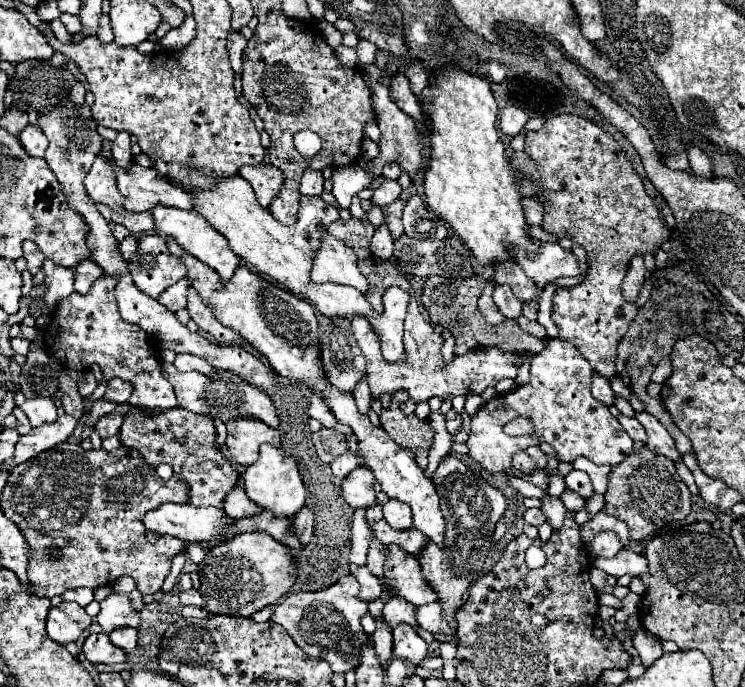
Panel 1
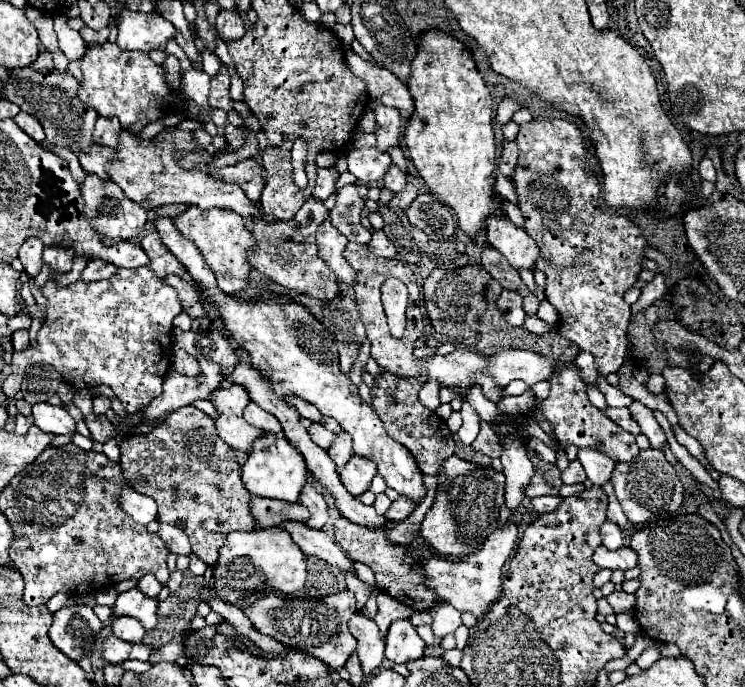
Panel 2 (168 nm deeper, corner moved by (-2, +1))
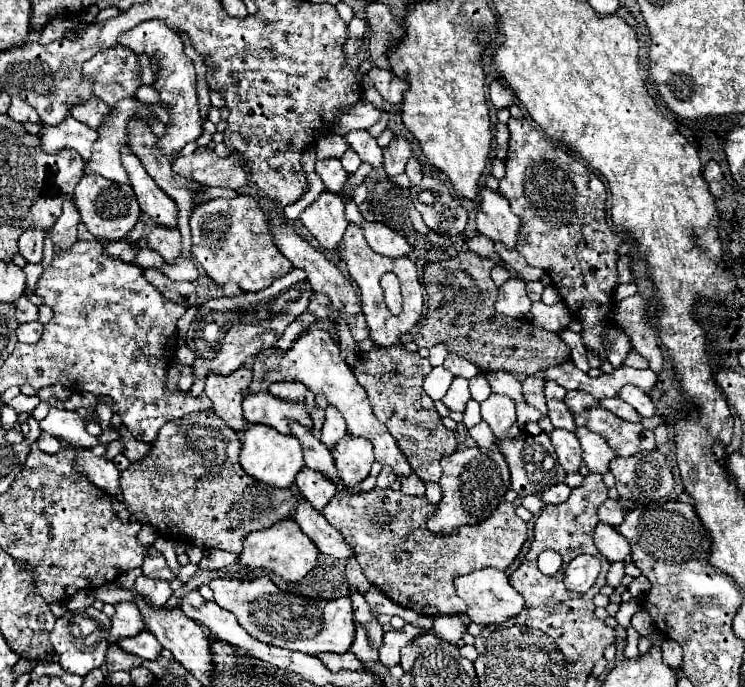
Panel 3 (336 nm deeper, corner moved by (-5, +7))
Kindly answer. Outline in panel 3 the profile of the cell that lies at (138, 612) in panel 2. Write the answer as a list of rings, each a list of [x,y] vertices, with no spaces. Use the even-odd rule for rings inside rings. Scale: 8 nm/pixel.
[[[145,575],[137,577],[135,587],[133,587],[139,595],[143,595],[143,599],[147,601],[147,605],[151,609],[161,609],[167,599],[173,595],[169,581],[161,581],[161,579],[147,579]]]

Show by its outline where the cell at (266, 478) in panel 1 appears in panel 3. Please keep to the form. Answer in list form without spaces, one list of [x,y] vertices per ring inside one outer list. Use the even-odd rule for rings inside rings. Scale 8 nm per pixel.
[[[249,425],[245,429],[239,463],[247,471],[247,475],[251,475],[253,479],[267,483],[271,487],[279,487],[279,489],[291,487],[295,483],[297,473],[305,465],[303,463],[303,447],[301,447],[299,439],[293,435],[283,435],[277,429],[267,427],[267,425]]]

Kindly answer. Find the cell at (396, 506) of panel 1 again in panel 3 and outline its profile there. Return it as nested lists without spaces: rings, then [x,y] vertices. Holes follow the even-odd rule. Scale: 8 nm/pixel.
[[[415,473],[409,475],[409,477],[403,477],[399,481],[401,481],[401,493],[415,495],[415,497],[423,497],[425,495],[425,483]]]

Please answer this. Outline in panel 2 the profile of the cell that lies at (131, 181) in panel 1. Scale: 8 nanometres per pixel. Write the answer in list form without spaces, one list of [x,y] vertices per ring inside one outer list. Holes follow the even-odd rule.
[[[90,145],[86,151],[76,151],[76,157],[80,159],[80,167],[84,169],[84,173],[96,173],[100,179],[108,179],[104,165],[114,159],[114,149]]]

